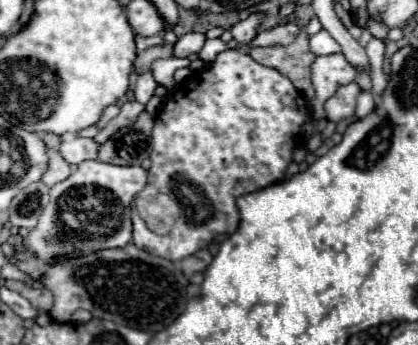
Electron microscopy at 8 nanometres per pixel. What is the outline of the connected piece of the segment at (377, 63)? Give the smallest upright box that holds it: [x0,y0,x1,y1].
[365,37,387,97]

